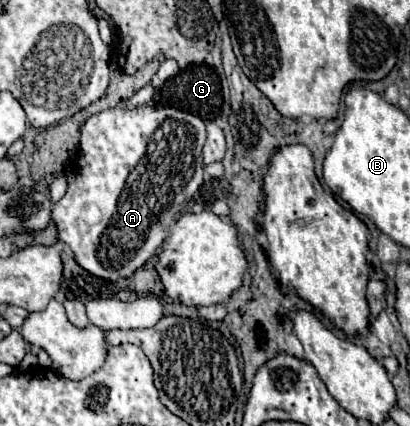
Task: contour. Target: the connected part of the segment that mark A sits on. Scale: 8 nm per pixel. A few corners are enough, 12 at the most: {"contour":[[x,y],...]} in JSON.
{"contour":[[157,100],[83,124],[51,210],[117,282],[203,184],[205,120]]}

